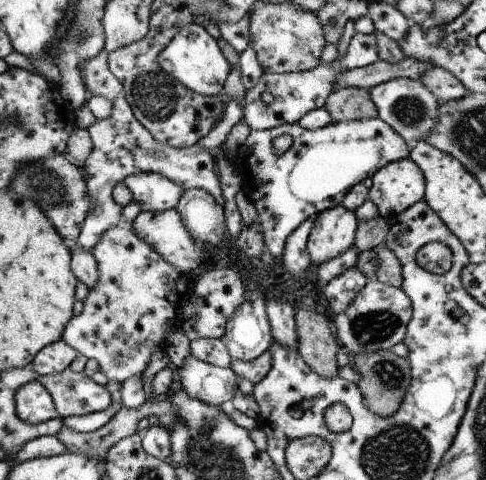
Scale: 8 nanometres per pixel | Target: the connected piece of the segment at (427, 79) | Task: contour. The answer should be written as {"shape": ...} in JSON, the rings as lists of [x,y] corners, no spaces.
{"shape":[[[433,66],[421,78],[420,81],[434,94],[437,100],[444,103],[461,100],[468,90],[460,83],[460,80],[438,66]]]}

